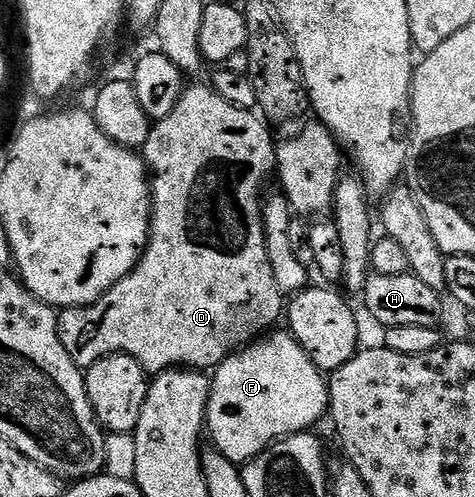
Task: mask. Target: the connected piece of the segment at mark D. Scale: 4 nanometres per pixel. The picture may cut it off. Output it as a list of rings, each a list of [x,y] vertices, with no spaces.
[[[209,83],[190,84],[182,93],[179,103],[175,103],[171,115],[167,115],[162,121],[154,124],[151,135],[143,146],[143,156],[151,178],[153,195],[153,214],[149,220],[149,242],[145,248],[145,254],[124,279],[115,283],[115,287],[108,289],[95,303],[78,305],[75,309],[60,310],[57,318],[59,339],[63,347],[67,347],[67,355],[71,355],[74,363],[88,367],[112,353],[126,353],[134,357],[150,375],[166,373],[168,369],[182,367],[198,371],[213,371],[227,358],[233,356],[238,349],[244,349],[246,345],[258,340],[266,331],[272,330],[276,326],[273,324],[280,317],[282,320],[283,294],[281,288],[277,286],[275,271],[271,271],[271,259],[267,259],[267,243],[261,218],[263,204],[261,188],[264,187],[268,177],[274,176],[277,167],[277,145],[273,137],[275,138],[274,130],[254,110],[244,109],[236,106],[235,103],[227,102],[223,99],[223,95],[217,93]]]

